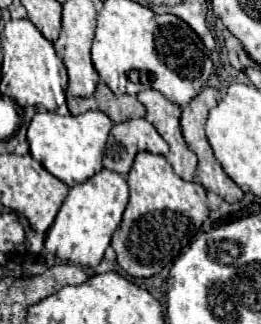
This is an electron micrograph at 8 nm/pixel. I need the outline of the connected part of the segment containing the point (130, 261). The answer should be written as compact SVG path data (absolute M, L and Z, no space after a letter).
M142 151L136 155L134 165L128 173L128 187L130 187L130 203L124 211L120 227L112 235L112 247L116 251L118 265L130 275L130 277L152 277L158 275L166 265L170 265L198 235L202 223L208 219L208 207L206 207L206 191L200 183L184 181L180 179L172 165L162 155L154 155L148 151Z

